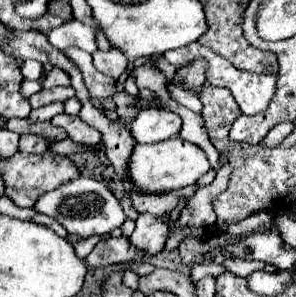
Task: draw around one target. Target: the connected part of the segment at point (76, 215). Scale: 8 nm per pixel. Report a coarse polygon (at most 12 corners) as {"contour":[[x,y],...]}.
{"contour":[[75,179],[43,193],[37,213],[89,239],[125,221],[105,183]]}

